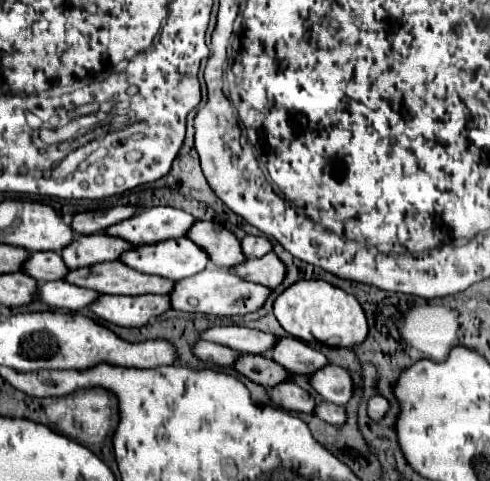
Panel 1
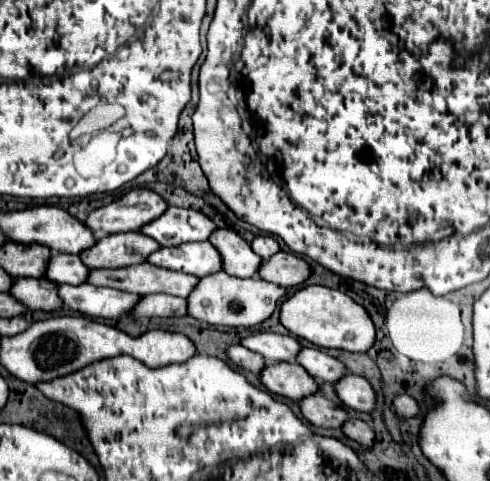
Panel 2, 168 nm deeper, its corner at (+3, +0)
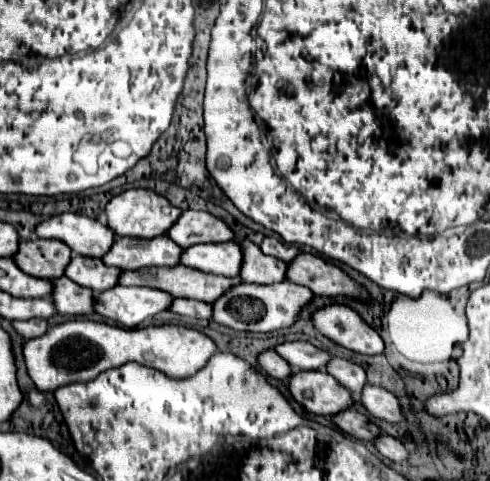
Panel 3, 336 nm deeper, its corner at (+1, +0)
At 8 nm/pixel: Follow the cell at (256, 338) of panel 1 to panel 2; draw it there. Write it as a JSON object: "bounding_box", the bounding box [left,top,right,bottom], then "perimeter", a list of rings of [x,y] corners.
{"bounding_box":[240,332,300,364],"perimeter":[[[260,332],[244,338],[240,342],[242,346],[260,352],[266,360],[266,364],[280,364],[280,362],[294,362],[300,352],[300,342],[292,336],[272,334],[272,332]]]}

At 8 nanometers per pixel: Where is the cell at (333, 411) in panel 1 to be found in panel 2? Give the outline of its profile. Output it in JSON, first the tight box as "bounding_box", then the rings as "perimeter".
{"bounding_box":[342,420,376,446],"perimeter":[[[348,420],[344,426],[342,426],[342,432],[348,436],[348,438],[352,438],[352,440],[356,440],[358,444],[362,444],[362,446],[374,446],[374,442],[376,442],[376,432],[372,430],[372,426],[368,426],[366,422],[362,422],[362,420]]]}

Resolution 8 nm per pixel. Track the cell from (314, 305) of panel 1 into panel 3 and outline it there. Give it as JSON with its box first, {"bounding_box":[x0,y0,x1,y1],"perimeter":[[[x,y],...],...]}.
{"bounding_box":[310,304,384,354],"perimeter":[[[346,304],[322,306],[312,312],[310,322],[316,332],[352,352],[382,354],[384,350],[380,334],[354,308]]]}

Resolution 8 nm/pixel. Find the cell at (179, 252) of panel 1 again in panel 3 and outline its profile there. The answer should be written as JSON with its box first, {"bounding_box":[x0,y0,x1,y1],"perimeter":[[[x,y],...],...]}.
{"bounding_box":[180,242,242,278],"perimeter":[[[236,242],[196,244],[182,252],[180,264],[188,268],[196,268],[200,272],[234,278],[240,272],[242,252]]]}

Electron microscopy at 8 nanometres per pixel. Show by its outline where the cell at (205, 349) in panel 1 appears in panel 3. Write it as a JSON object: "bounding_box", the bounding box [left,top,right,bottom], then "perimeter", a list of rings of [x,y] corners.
{"bounding_box":[258,350,290,380],"perimeter":[[[266,350],[266,352],[258,354],[258,364],[268,376],[272,376],[276,380],[286,380],[290,376],[290,366],[274,350]]]}

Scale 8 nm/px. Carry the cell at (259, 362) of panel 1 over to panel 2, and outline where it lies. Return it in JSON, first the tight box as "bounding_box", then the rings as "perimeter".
{"bounding_box":[260,362,320,402],"perimeter":[[[282,362],[276,366],[266,366],[260,372],[262,384],[278,396],[300,402],[306,396],[318,392],[320,384],[298,364],[298,362]]]}

